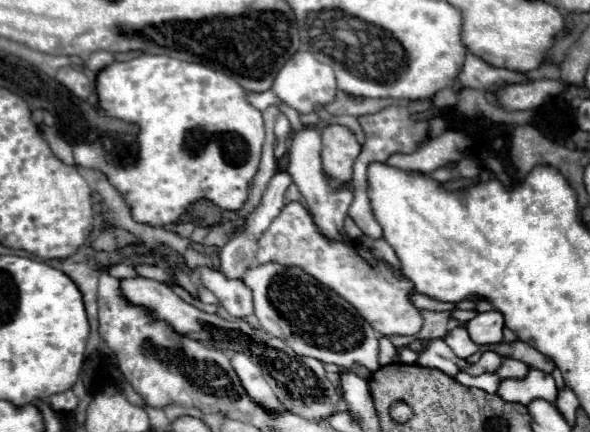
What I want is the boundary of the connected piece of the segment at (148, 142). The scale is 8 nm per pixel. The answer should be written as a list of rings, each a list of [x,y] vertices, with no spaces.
[[[139,55],[131,61],[113,63],[97,75],[97,95],[99,105],[111,115],[121,117],[123,121],[133,121],[141,127],[139,145],[141,153],[137,165],[131,167],[113,167],[109,161],[109,143],[97,141],[93,145],[75,145],[73,157],[75,165],[89,169],[105,169],[109,181],[115,189],[121,189],[129,197],[131,215],[139,223],[149,225],[169,225],[169,221],[179,223],[179,215],[185,209],[199,201],[209,199],[221,209],[237,211],[247,199],[247,187],[257,173],[261,147],[265,141],[265,127],[261,111],[247,101],[247,93],[225,73],[213,71],[201,63],[181,61],[169,55]]]

